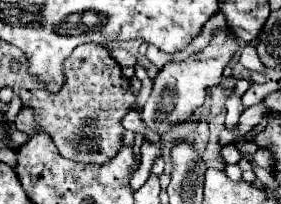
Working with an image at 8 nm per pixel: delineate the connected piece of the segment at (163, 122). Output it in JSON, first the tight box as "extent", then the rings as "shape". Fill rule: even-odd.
{"extent":[142,30,236,134],"shape":[[[228,30],[228,32],[218,32],[208,48],[186,58],[184,62],[168,62],[154,78],[152,94],[150,94],[150,98],[142,110],[144,124],[150,130],[154,130],[156,134],[162,134],[162,132],[170,130],[174,122],[188,120],[194,114],[194,110],[204,104],[206,88],[220,84],[222,70],[226,68],[226,64],[230,62],[234,52],[236,52],[236,38]]]}

